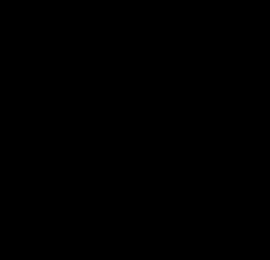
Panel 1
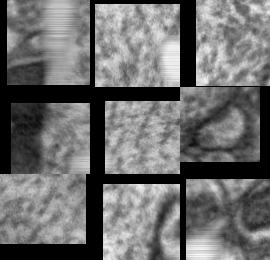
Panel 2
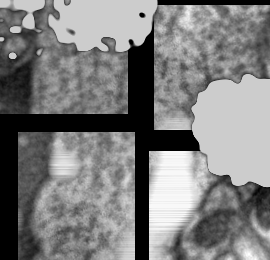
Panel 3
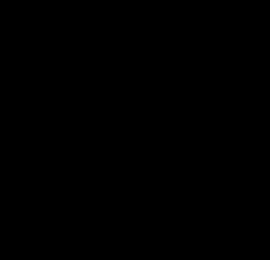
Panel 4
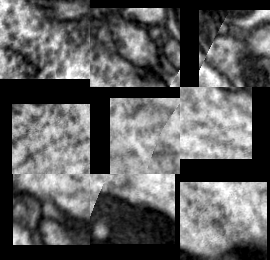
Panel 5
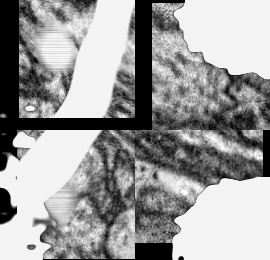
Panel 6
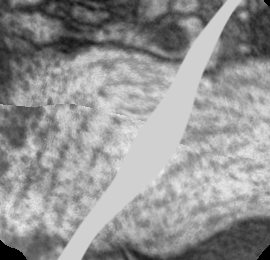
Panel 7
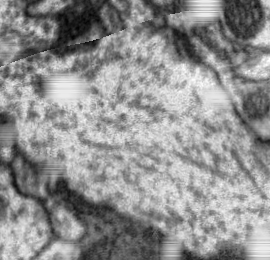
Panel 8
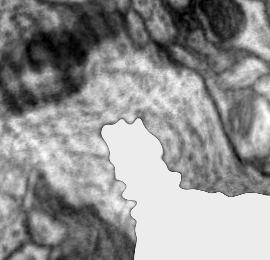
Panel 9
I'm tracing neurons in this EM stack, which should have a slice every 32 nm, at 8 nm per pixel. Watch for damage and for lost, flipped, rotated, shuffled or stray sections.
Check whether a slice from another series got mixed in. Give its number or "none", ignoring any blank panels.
6

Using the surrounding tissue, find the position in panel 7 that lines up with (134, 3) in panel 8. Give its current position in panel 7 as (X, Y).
(22, 18)

